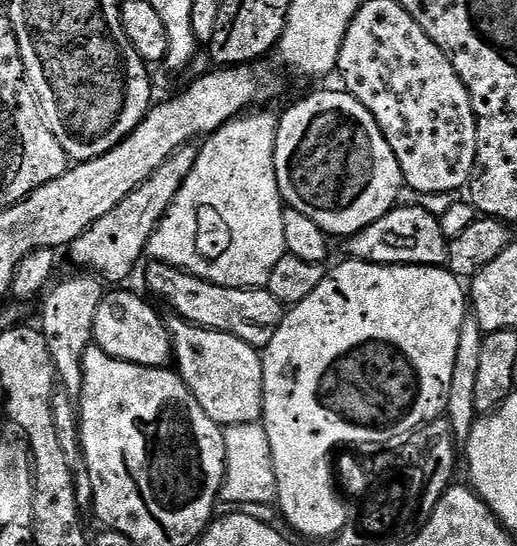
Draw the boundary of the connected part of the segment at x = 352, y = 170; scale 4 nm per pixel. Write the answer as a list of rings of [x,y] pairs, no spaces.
[[[343,91],[312,93],[292,105],[279,118],[276,127],[276,178],[280,196],[287,208],[300,211],[312,219],[324,234],[347,239],[370,227],[397,204],[399,191],[405,186],[398,159],[386,143],[374,115]]]

